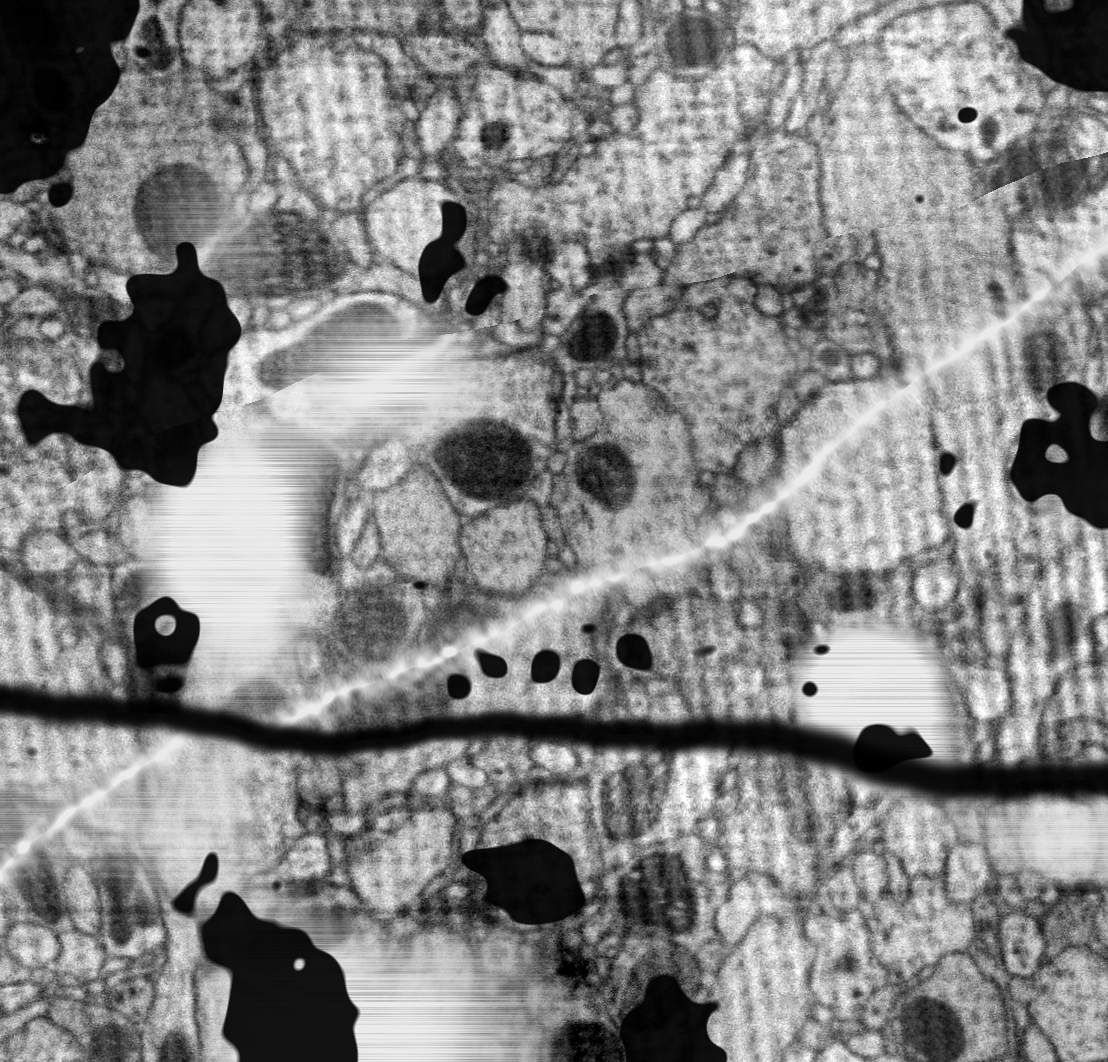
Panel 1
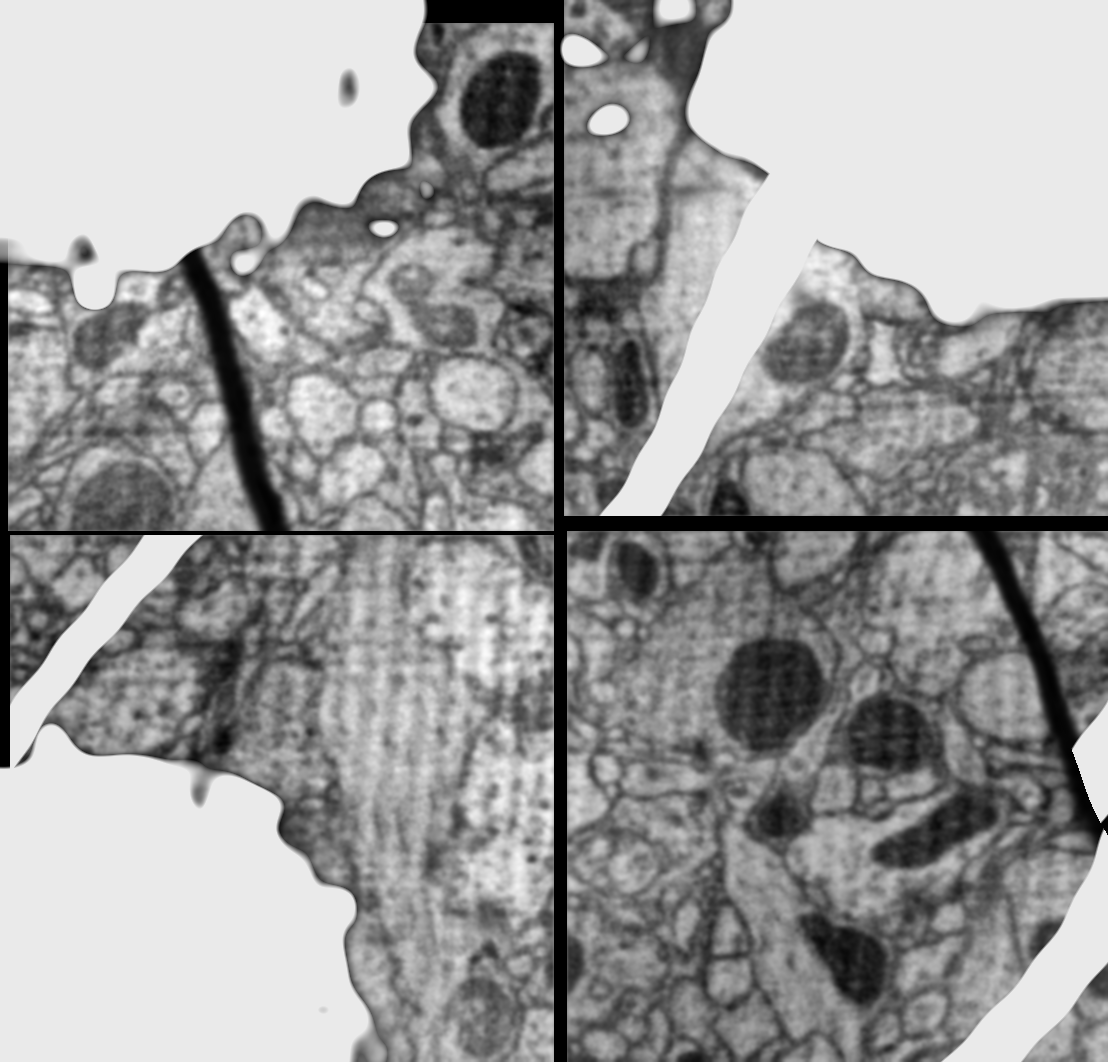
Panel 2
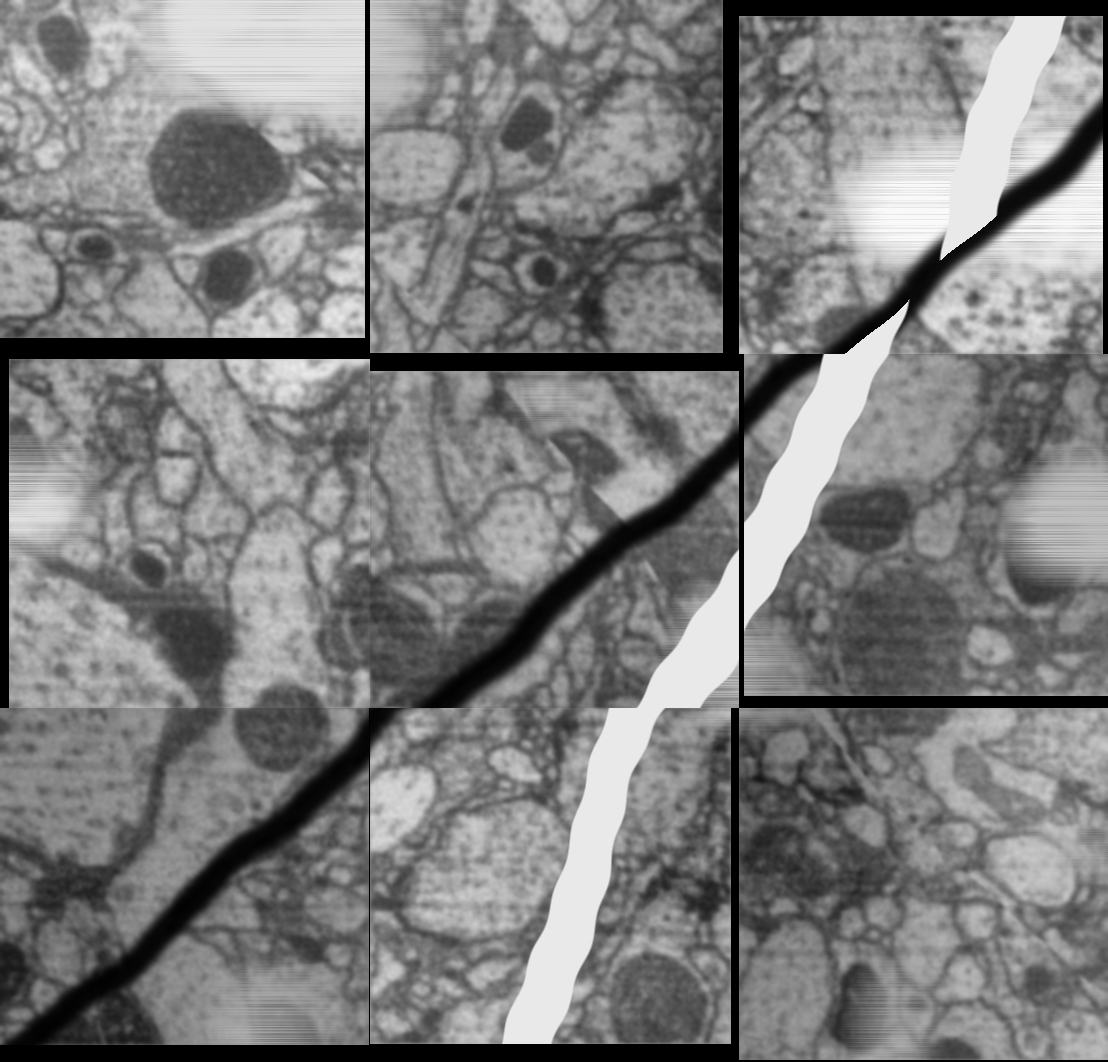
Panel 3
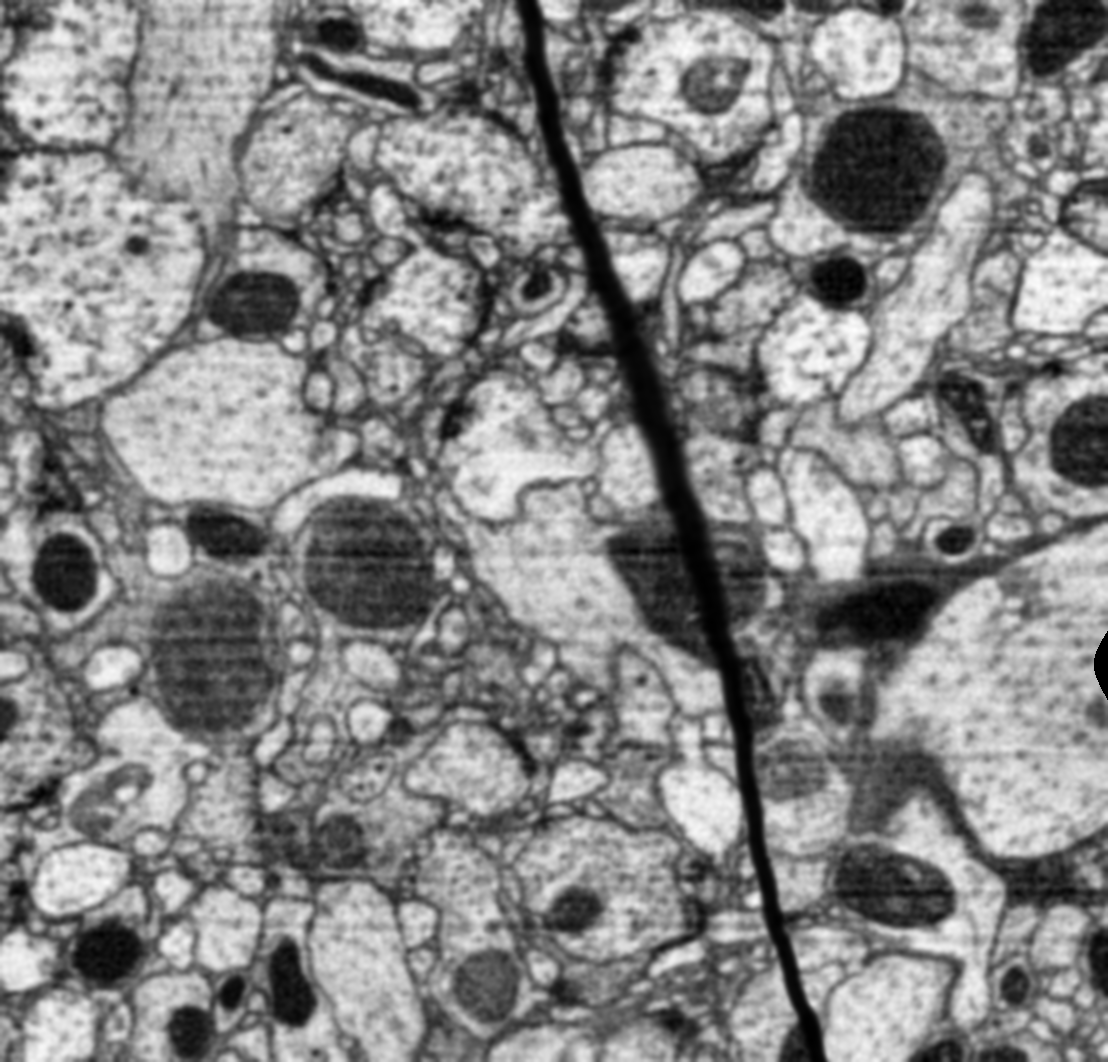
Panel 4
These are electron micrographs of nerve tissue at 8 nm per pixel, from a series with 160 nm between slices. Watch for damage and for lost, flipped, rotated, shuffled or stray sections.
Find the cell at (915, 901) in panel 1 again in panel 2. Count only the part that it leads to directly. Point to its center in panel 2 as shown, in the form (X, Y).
(358, 465)

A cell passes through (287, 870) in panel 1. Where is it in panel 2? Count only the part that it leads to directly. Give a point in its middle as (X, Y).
(882, 369)

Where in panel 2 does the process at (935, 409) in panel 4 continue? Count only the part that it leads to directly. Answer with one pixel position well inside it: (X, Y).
(728, 937)

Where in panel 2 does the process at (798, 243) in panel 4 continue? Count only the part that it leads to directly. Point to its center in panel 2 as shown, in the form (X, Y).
(836, 790)

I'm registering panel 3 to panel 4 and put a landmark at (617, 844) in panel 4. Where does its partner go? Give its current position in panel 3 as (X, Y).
(484, 822)

